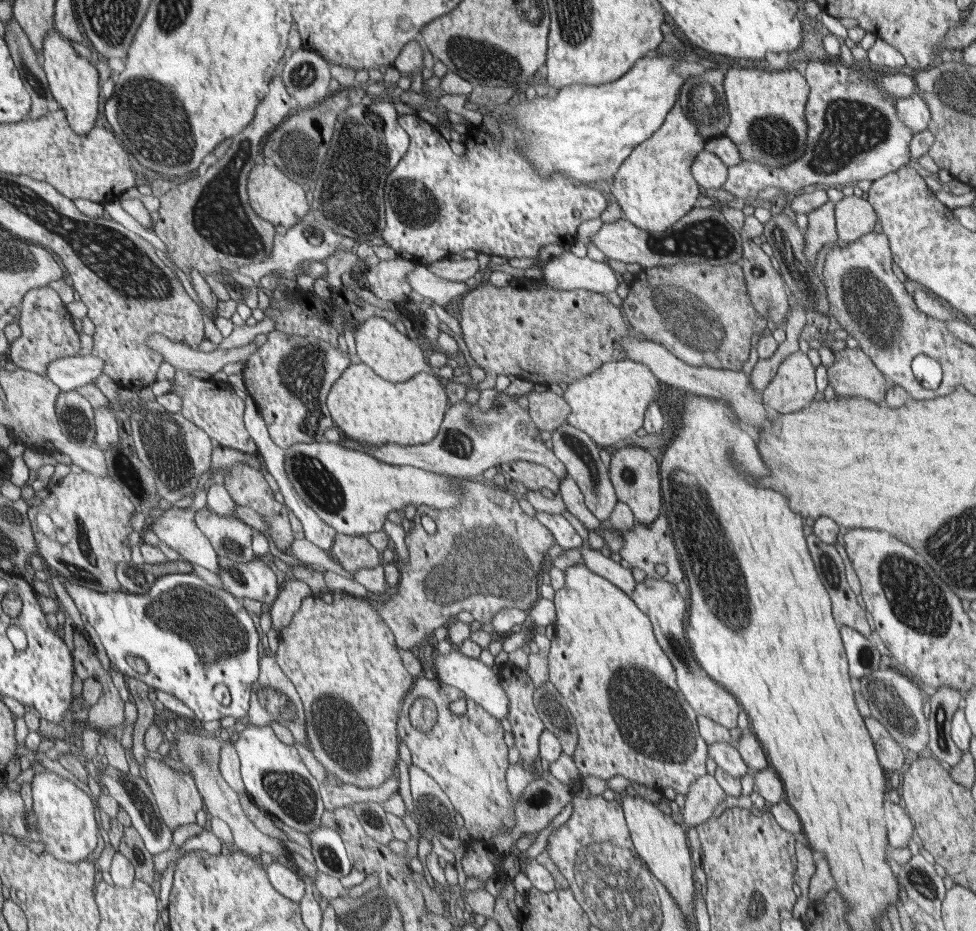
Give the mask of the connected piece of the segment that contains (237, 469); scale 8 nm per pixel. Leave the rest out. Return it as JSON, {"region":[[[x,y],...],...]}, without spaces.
{"region":[[[237,463],[229,468],[226,468],[226,479],[224,486],[234,499],[236,504],[247,506],[257,513],[261,514],[269,526],[267,533],[277,548],[282,552],[289,552],[291,544],[295,541],[290,528],[290,518],[288,517],[289,508],[285,503],[276,501],[274,492],[266,482],[264,475],[256,471],[251,466],[243,463]]]}

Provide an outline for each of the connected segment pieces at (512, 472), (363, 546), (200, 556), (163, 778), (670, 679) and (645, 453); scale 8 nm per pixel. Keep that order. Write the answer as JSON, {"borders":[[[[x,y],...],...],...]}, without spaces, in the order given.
{"borders":[[[[520,460],[500,465],[500,469],[530,490],[548,488],[554,493],[559,492],[559,478],[543,465]]],[[[337,533],[331,546],[334,560],[348,572],[356,572],[361,568],[374,568],[382,564],[378,559],[378,550],[370,544],[366,536],[350,536]]],[[[204,492],[188,507],[166,509],[164,515],[151,521],[150,529],[188,562],[219,574],[219,555],[194,520],[195,512],[202,508],[207,508]]],[[[150,756],[145,758],[145,771],[142,773],[143,779],[147,781],[154,796],[157,813],[172,833],[180,826],[196,823],[196,813],[204,809],[204,804],[202,795],[191,775],[175,770],[164,761],[153,759]]],[[[584,563],[576,565],[569,564],[565,570],[564,586],[555,592],[553,599],[556,610],[556,620],[554,622],[555,637],[551,640],[551,647],[548,657],[549,662],[549,681],[556,687],[556,690],[565,698],[565,702],[578,731],[578,744],[573,754],[573,760],[579,770],[580,781],[583,776],[596,776],[608,780],[613,776],[624,776],[632,782],[646,784],[662,791],[665,788],[673,788],[678,794],[686,794],[690,785],[696,782],[700,776],[706,774],[706,744],[698,734],[699,722],[694,718],[694,710],[684,702],[683,691],[678,685],[678,674],[675,672],[674,665],[661,646],[658,646],[654,634],[652,634],[652,624],[648,616],[619,586],[612,584],[607,577],[600,576],[599,573],[592,572]]],[[[630,442],[614,451],[611,459],[609,478],[614,485],[618,500],[630,507],[638,523],[643,525],[654,523],[662,510],[663,494],[660,494],[662,474],[658,474],[658,462],[650,454],[650,450],[644,450],[644,447]]]]}

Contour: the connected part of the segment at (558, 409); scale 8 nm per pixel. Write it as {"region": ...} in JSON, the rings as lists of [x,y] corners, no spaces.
{"region":[[[532,390],[526,397],[530,404],[528,412],[539,430],[553,432],[561,424],[567,422],[568,415],[570,415],[570,406],[562,396],[548,390],[545,392]]]}

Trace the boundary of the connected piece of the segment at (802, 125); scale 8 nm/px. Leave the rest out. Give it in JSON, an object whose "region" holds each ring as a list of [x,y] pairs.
{"region":[[[729,68],[723,80],[731,123],[725,136],[739,148],[744,161],[783,167],[802,156],[807,145],[805,108],[810,87],[799,70]]]}

